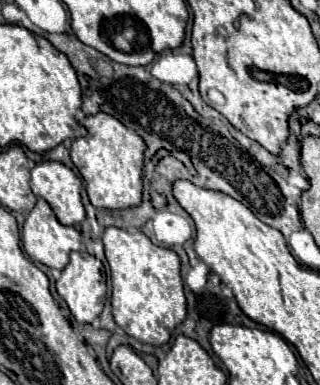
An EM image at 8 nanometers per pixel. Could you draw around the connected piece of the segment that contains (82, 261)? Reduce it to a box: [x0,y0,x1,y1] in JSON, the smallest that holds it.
[56,252,106,324]

